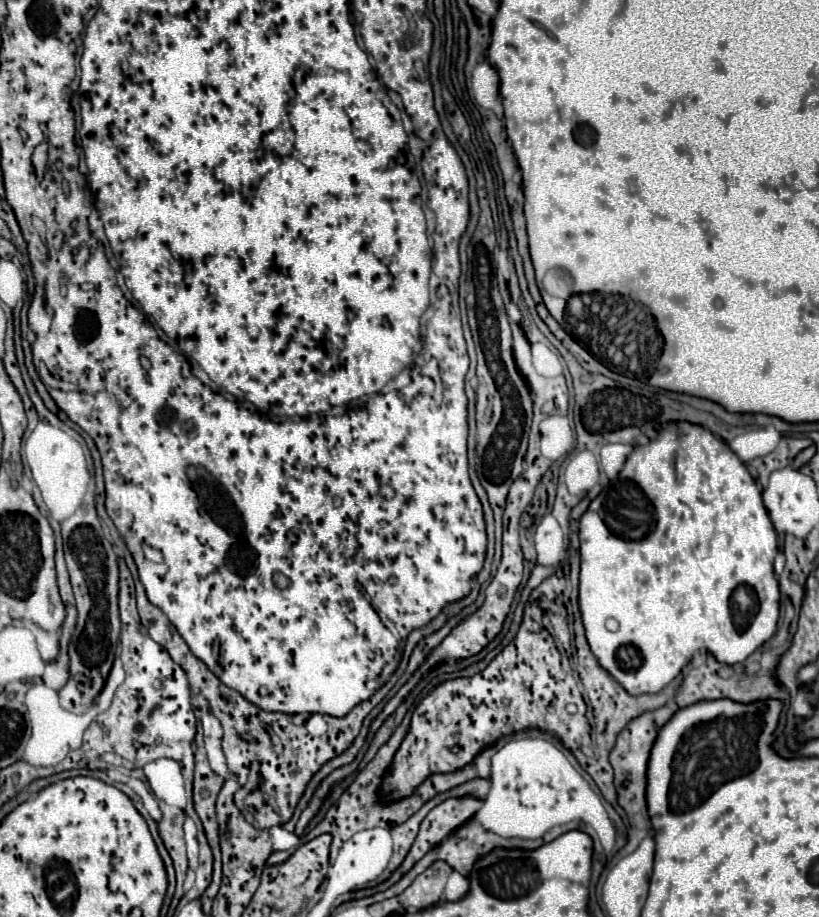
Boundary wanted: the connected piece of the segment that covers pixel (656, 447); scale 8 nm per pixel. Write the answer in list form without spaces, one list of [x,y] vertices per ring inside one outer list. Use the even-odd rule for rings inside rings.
[[[668,422],[658,438],[650,440],[646,446],[636,446],[628,456],[622,472],[614,482],[610,482],[588,506],[580,518],[580,574],[578,602],[582,622],[586,628],[588,644],[598,658],[600,666],[608,670],[630,694],[660,692],[670,680],[674,680],[680,670],[690,662],[696,650],[708,650],[718,662],[736,664],[746,660],[758,646],[762,646],[774,632],[780,610],[778,582],[772,570],[774,556],[778,554],[776,530],[770,516],[762,504],[760,490],[750,476],[744,462],[730,450],[730,446],[714,436],[708,428],[692,422]],[[606,618],[614,618],[620,624],[618,632],[608,632],[604,628]]]

